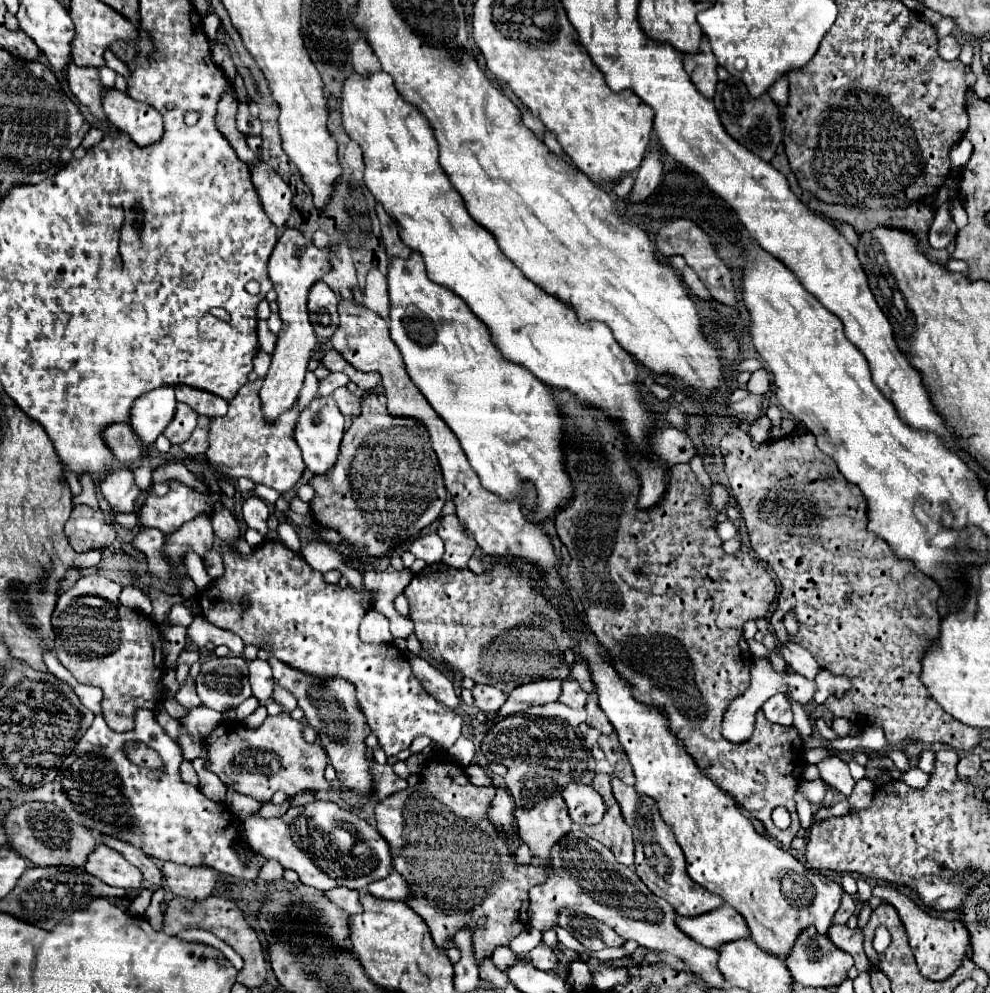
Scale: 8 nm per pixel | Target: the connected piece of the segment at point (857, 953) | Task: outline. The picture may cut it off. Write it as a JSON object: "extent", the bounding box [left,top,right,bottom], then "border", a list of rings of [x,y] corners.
{"extent":[828,925,868,971],"border":[[[832,925],[828,929],[828,935],[832,939],[832,943],[836,943],[842,951],[848,951],[852,957],[854,957],[854,963],[858,967],[858,971],[862,971],[866,965],[868,965],[868,957],[862,949],[862,943],[864,943],[864,931],[860,927],[856,929],[850,929],[846,925]]]}

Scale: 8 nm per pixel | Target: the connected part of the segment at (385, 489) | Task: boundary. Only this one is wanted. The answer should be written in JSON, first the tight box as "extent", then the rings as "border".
{"extent":[310,393,448,559],"border":[[[370,393],[362,397],[360,415],[352,419],[350,429],[344,433],[334,467],[324,475],[314,475],[310,485],[316,491],[314,499],[310,501],[312,517],[320,525],[326,525],[340,533],[340,543],[352,553],[350,559],[364,557],[358,553],[368,553],[370,557],[380,559],[394,547],[398,555],[404,553],[410,547],[410,543],[418,539],[418,533],[442,515],[442,507],[448,497],[440,465],[436,453],[430,447],[426,429],[414,419],[390,417],[382,393]]]}

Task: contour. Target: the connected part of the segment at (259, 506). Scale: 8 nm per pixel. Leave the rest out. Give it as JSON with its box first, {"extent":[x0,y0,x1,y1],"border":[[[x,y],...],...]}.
{"extent":[244,495,270,537],"border":[[[252,495],[244,501],[244,521],[250,529],[256,529],[262,537],[266,537],[269,532],[268,517],[270,509],[260,497]]]}

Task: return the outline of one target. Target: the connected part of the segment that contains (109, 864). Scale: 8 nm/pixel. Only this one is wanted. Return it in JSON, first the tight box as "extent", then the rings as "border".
{"extent":[84,845,142,889],"border":[[[96,845],[96,849],[88,855],[84,869],[112,887],[122,887],[122,889],[142,887],[140,869],[128,863],[118,851],[110,849],[108,845]]]}

